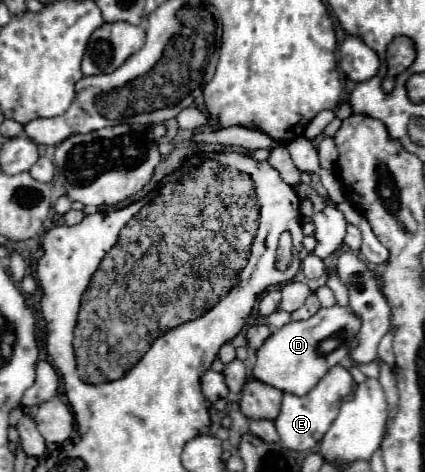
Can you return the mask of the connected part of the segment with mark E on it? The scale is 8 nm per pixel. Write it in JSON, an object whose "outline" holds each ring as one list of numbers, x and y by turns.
{"outline":[[333,366,319,382,317,386,305,394,303,398,293,396,293,394,283,394,283,404,281,404,281,414,275,420,277,432,281,436,281,444,289,450,311,450,317,446,317,442,323,438,327,428,337,416,337,406,339,400,347,398,351,390,355,388,353,376,345,366]]}

